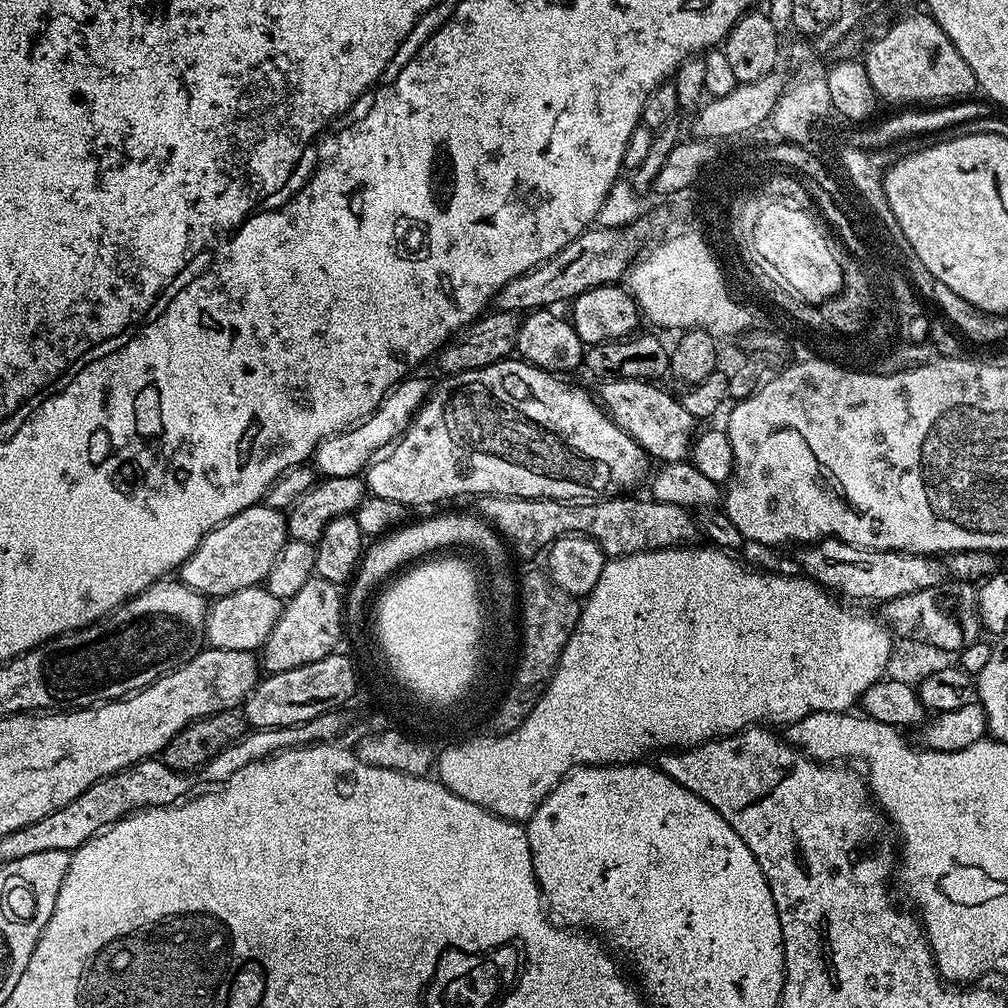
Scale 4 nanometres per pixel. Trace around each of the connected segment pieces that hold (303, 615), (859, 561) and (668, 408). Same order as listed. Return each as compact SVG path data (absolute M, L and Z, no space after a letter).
M313 575L306 582L306 586L302 586L302 590L298 590L298 594L290 597L283 607L281 607L278 622L262 649L263 671L271 674L281 672L282 670L294 670L303 664L318 662L318 658L326 658L331 652L337 651L339 644L336 643L340 640L340 632L342 636L341 589L329 580L323 580L322 577Z
M821 538L814 544L805 544L797 552L800 553L797 554L796 560L800 563L799 571L803 573L803 575L807 576L810 580L815 580L817 584L823 584L825 588L831 590L833 593L839 594L841 597L849 596L849 598L852 599L849 601L852 602L860 602L856 600L877 600L877 602L883 602L885 600L893 600L894 598L902 598L902 594L914 594L914 590L926 590L927 588L941 587L942 581L946 576L946 572L942 567L941 561L939 564L939 562L936 561L939 559L933 558L932 556L919 556L913 552L879 552L873 548L859 548L853 544L847 544L841 540L834 540L831 538Z
M606 380L599 385L599 403L610 419L634 442L638 442L653 461L679 464L687 461L698 421L686 410L683 399L671 396L659 383L651 380Z

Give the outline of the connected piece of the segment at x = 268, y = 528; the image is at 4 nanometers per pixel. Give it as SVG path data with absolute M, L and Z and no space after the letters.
M263 502L255 504L246 510L242 510L234 518L230 518L225 524L219 524L217 528L207 532L196 548L196 552L190 554L190 558L186 558L186 562L180 565L178 579L180 583L190 586L205 598L219 598L226 594L234 594L238 590L255 588L267 581L278 554L284 549L289 539L285 513L278 508L269 508Z

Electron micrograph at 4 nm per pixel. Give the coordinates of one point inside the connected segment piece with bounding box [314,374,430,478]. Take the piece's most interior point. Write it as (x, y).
(349, 453)

